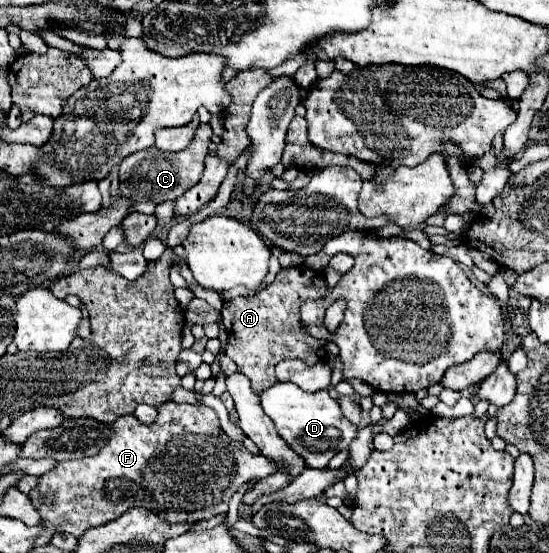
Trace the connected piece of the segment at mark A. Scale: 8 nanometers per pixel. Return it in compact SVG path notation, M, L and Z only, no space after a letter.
M293 266L281 270L273 284L251 298L233 298L223 302L223 324L229 334L227 356L237 364L237 370L251 380L253 392L261 392L277 382L275 364L281 360L299 358L313 366L323 362L319 356L323 340L311 338L301 330L299 306L309 298L323 298L327 294L327 280L323 272L315 272L307 266Z

